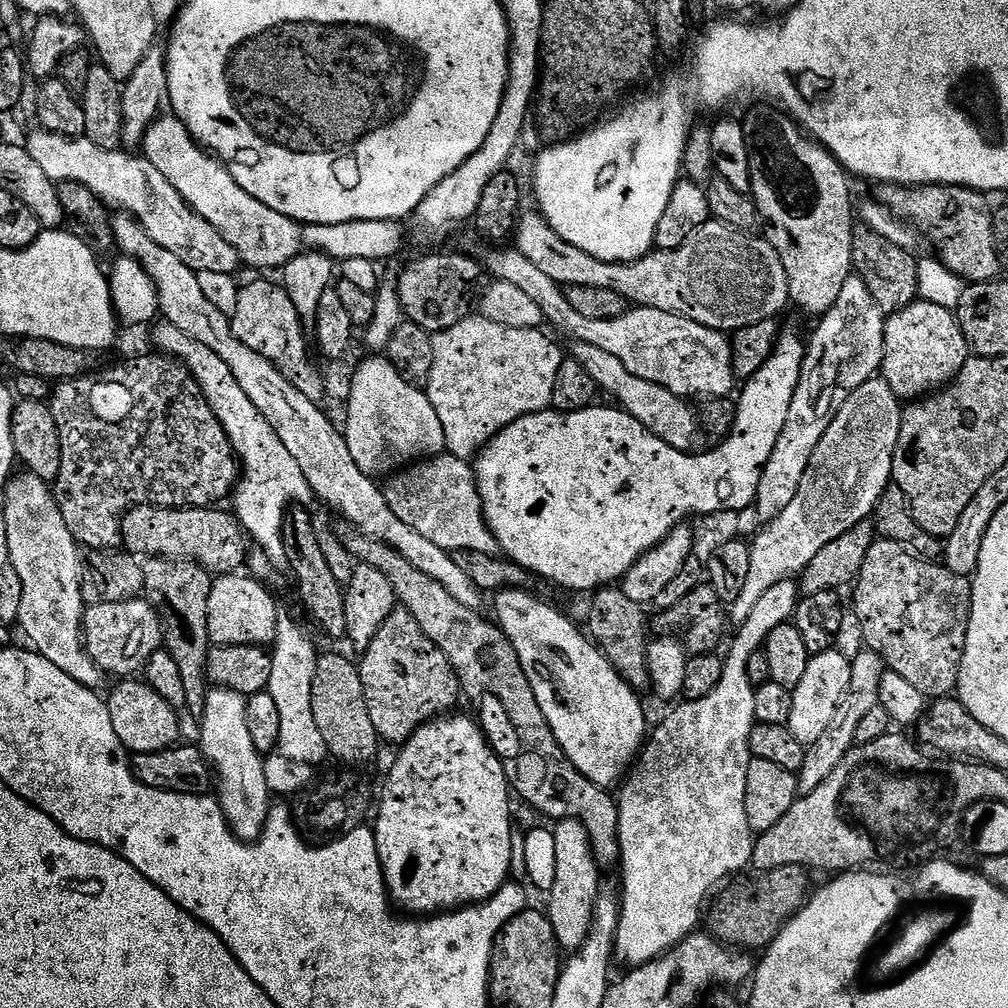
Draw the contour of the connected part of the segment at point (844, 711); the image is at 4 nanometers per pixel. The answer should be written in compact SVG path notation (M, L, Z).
M863 650L857 656L851 657L850 666L850 686L846 686L846 694L834 714L830 718L830 726L826 726L826 734L818 738L818 742L807 745L802 762L802 770L798 774L798 788L801 793L810 790L818 790L826 778L830 778L830 770L846 758L846 754L854 747L854 730L858 730L858 722L862 722L862 717L878 707L880 702L880 682L886 671L886 665L877 652Z

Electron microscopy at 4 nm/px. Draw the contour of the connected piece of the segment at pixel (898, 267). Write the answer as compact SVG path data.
M863 226L852 229L852 266L855 275L862 278L866 290L870 290L874 302L885 314L902 310L916 303L919 297L917 257L907 248L894 246L894 242L886 242L880 234Z

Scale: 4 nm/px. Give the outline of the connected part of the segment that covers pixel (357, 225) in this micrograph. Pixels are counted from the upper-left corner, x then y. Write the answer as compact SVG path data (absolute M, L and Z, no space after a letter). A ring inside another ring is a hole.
M174 114L161 115L149 126L142 145L142 155L166 177L166 182L170 182L170 186L174 186L174 190L178 190L178 194L182 194L185 202L198 215L206 218L206 222L210 222L210 226L214 226L214 230L218 230L218 234L222 234L222 238L226 238L226 242L230 242L230 246L234 246L241 261L245 265L249 264L252 268L280 270L296 256L302 256L306 252L323 252L333 262L339 262L346 258L366 258L383 262L387 256L395 254L396 247L404 240L403 227L405 225L394 220L355 220L341 224L300 224L296 220L291 220L286 214L278 214L274 210L270 210L270 206L266 206L262 202L258 202L258 198L246 194L246 190L242 190L242 186L238 186L238 182L234 182L234 178L227 168L211 152L200 147L200 143L190 134L190 130L186 130L186 126Z

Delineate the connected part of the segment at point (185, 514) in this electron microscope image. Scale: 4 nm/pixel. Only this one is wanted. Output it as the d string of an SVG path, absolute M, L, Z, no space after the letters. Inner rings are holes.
M138 504L120 521L123 547L137 558L187 560L213 574L236 574L250 556L250 540L231 511L211 508L160 508ZM249 544L249 548L248 548Z

